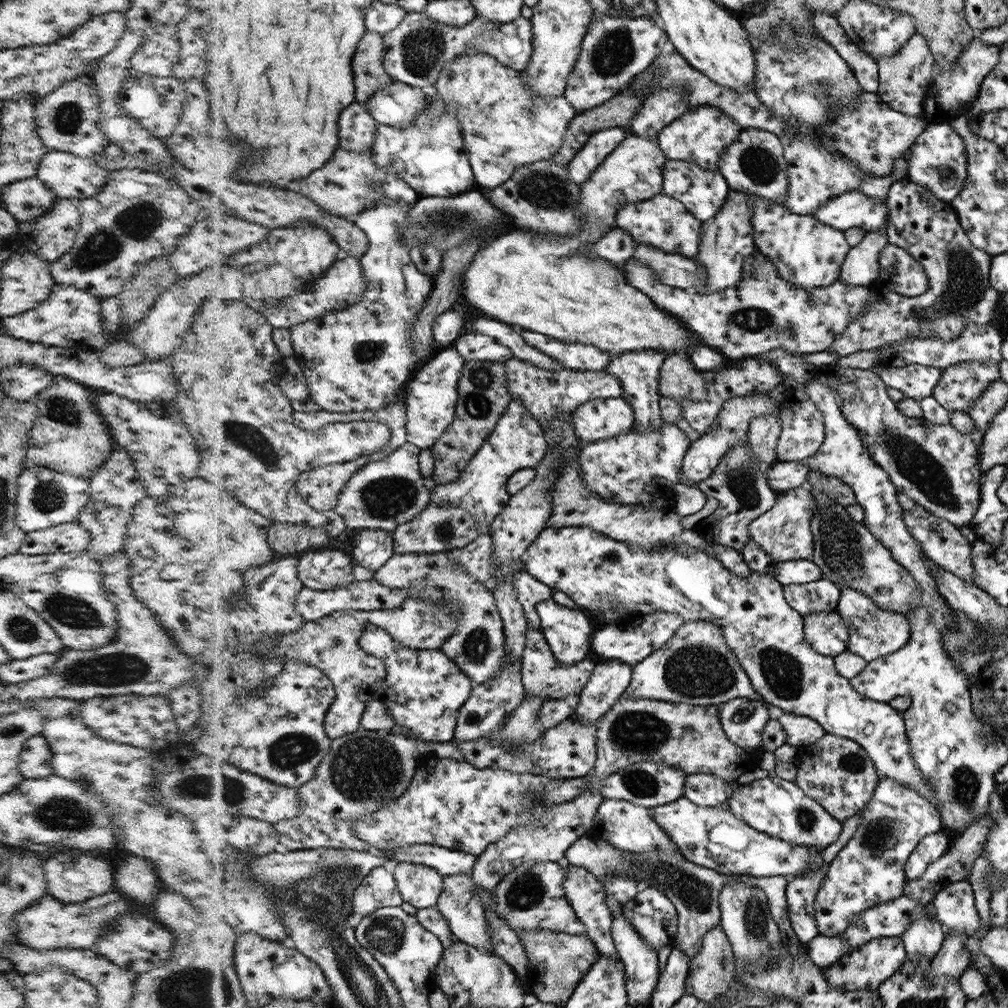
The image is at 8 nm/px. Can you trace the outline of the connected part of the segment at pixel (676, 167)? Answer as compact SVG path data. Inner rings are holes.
M667 159L663 176L666 178L663 183L663 193L682 202L688 212L691 212L701 221L708 220L716 215L731 190L728 181L719 170L706 169L690 161Z

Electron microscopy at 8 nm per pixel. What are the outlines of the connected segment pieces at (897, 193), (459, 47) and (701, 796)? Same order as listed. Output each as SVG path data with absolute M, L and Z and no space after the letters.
M908 178L895 181L890 186L886 200L889 206L889 222L886 227L888 241L906 249L920 261L920 264L923 264L930 280L930 290L918 298L904 298L906 306L898 306L899 298L896 296L892 296L892 302L879 296L863 316L859 315L855 320L851 320L850 327L829 348L830 354L844 357L861 351L877 350L880 346L911 338L940 338L944 341L959 339L968 324L981 326L996 318L998 300L1002 297L1002 293L991 284L991 260L994 257L971 243L954 205L940 200L932 194L931 189Z
M410 12L408 18L396 29L385 35L386 38L386 66L392 78L415 87L430 89L436 87L441 77L441 72L448 63L456 62L456 59L468 53L486 53L496 57L500 63L508 65L508 67L522 71L530 64L534 46L532 45L532 24L530 19L524 17L516 18L511 23L489 21L482 22L479 18L471 21L464 26L456 26L452 24L440 24L439 21L432 20L428 16L428 12Z
M690 774L687 776L684 798L697 806L723 806L733 794L733 782L712 774Z

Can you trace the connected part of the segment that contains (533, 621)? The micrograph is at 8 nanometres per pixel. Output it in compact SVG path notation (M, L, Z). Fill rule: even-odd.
M524 562L520 563L519 570L512 576L511 586L518 593L520 604L523 605L523 611L527 615L528 631L540 629L542 621L538 613L538 604L552 599L551 586L536 580L535 576L524 567Z

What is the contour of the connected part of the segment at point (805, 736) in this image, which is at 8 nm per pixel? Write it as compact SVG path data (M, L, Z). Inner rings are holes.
M767 704L770 710L771 719L780 721L782 728L786 731L786 743L795 745L812 745L819 742L828 732L817 720L812 720L809 716L800 716L796 713L786 711Z

